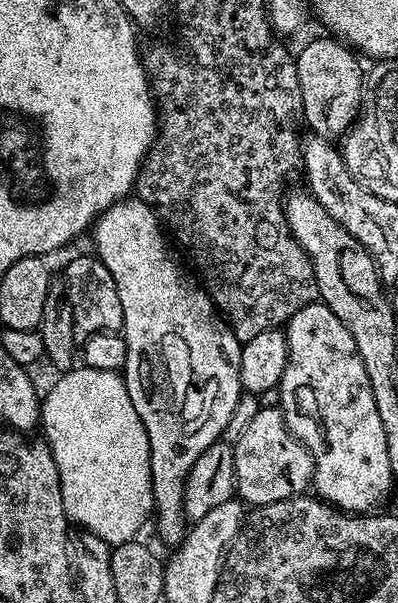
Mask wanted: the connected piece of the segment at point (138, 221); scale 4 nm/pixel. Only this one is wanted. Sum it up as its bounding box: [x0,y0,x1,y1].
[94,197,242,545]

